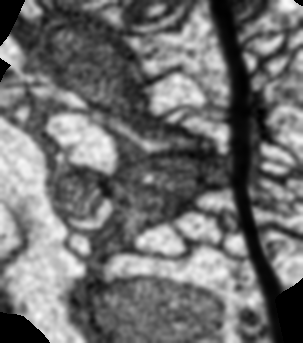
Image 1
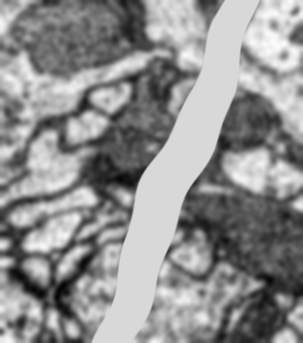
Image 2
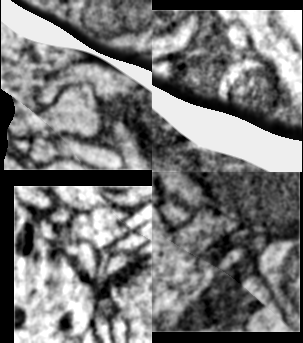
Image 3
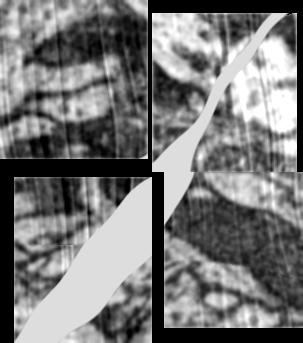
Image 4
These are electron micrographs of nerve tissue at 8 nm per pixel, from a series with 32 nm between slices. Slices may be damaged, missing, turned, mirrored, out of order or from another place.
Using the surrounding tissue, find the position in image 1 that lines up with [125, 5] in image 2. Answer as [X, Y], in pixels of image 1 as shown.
[97, 309]

